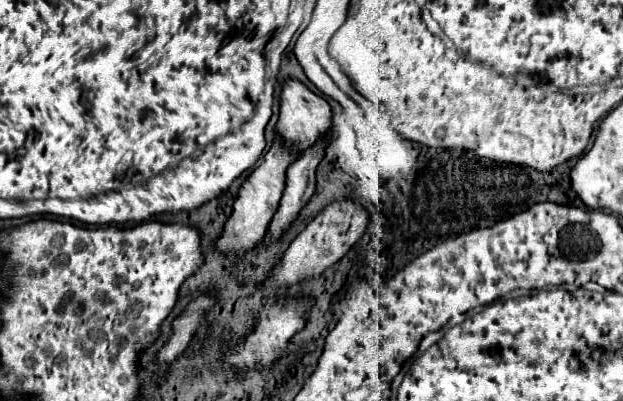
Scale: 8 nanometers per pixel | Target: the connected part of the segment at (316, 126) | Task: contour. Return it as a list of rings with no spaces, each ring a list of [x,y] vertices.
[[[289,78],[283,82],[281,88],[281,96],[279,96],[279,122],[275,126],[275,132],[285,138],[285,142],[291,142],[295,156],[299,152],[303,152],[305,148],[313,146],[313,142],[325,134],[331,126],[331,106],[327,104],[327,100],[323,96],[313,94],[303,82],[299,82],[297,78]]]

